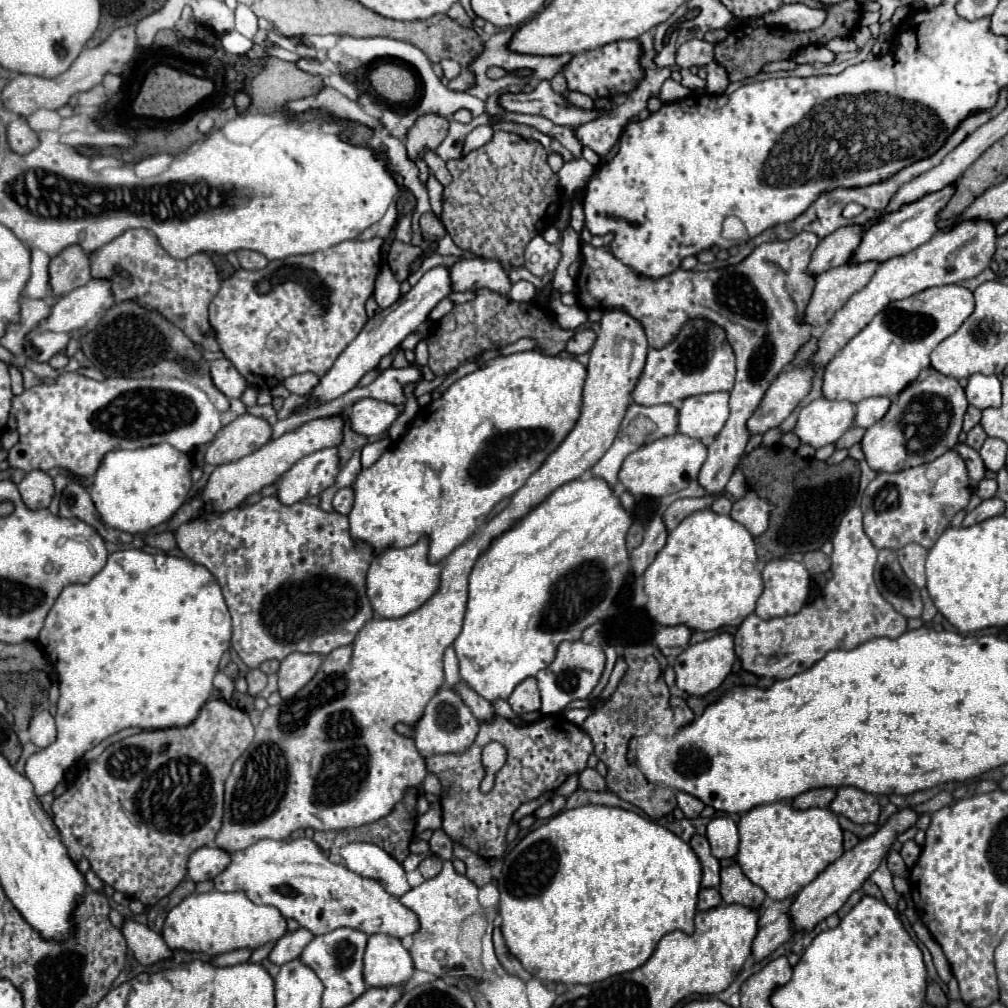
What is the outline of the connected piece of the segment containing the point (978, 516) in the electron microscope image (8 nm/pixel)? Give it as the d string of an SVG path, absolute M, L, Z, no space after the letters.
M997 498L983 500L973 512L969 512L969 514L965 516L965 520L963 520L961 526L973 526L973 524L979 524L979 522L983 522L983 520L987 520L987 518L993 518L993 516L1003 514L1003 510L1005 510L1005 506L1003 506L1001 500L997 500Z

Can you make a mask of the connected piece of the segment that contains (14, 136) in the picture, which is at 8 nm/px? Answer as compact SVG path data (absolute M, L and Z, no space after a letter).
M17 118L7 124L7 140L9 140L9 148L21 156L29 154L39 144L37 134L27 126L25 118Z

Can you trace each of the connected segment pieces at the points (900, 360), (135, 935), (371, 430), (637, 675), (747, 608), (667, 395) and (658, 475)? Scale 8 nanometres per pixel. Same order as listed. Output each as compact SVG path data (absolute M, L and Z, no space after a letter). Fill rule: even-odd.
M959 284L927 288L905 300L891 302L825 366L823 398L849 400L853 404L871 396L897 396L923 368L929 366L931 350L951 336L973 312L973 292Z
M125 920L123 936L125 936L129 948L133 950L135 958L143 966L151 966L155 962L163 962L163 960L173 958L173 952L169 950L169 946L161 938L161 934L153 932L151 928L147 928L135 920Z
M357 400L351 406L349 422L351 428L361 436L379 436L395 422L403 406L377 402L377 400Z
M653 644L627 646L623 648L621 658L627 662L627 672L621 678L619 688L607 702L603 702L591 716L587 716L587 720L581 724L581 730L591 736L597 758L605 762L609 770L605 778L607 788L619 798L641 808L647 816L659 820L677 808L675 788L657 786L649 782L645 774L635 766L635 762L627 760L627 752L629 752L631 738L645 736L655 726L671 726L673 722L673 712L669 708L669 688L663 680L667 660ZM623 690L625 690L625 706L623 706Z
M711 510L695 512L671 530L665 548L643 574L643 594L647 598L645 610L649 616L661 626L683 624L693 632L713 632L723 626L739 626L755 610L761 592L761 572L757 568L757 554L751 534L739 522Z
M695 320L683 326L677 338L663 350L649 350L645 368L631 392L635 404L675 404L707 392L729 392L735 382L735 356L719 326Z
M673 434L667 438L659 438L641 450L629 454L619 470L619 482L633 496L651 496L661 498L667 494L675 494L689 486L697 478L701 464L707 458L707 446L701 440L687 438L685 434Z

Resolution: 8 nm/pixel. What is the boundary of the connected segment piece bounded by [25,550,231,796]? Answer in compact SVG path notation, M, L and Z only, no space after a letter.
M121 550L121 552L113 552L107 558L105 568L93 576L93 580L89 584L71 584L67 586L57 602L53 604L45 626L39 634L39 644L45 648L45 652L49 654L55 670L57 670L57 678L59 678L59 702L57 702L57 714L55 714L55 722L57 722L57 740L53 744L49 744L47 748L35 752L33 756L29 756L27 764L25 764L25 776L31 780L35 794L43 796L55 790L57 784L63 782L67 768L77 762L87 750L91 750L93 746L97 746L97 742L103 742L105 738L125 730L125 728L143 728L143 730L159 730L159 728L173 728L173 726L189 726L201 706L209 700L211 692L213 692L213 676L217 672L219 660L223 656L223 652L229 648L229 640L231 640L231 616L227 610L227 604L223 600L221 588L215 580L215 576L199 564L193 564L185 558L175 558L175 556L165 556L165 554L145 554L141 550Z

